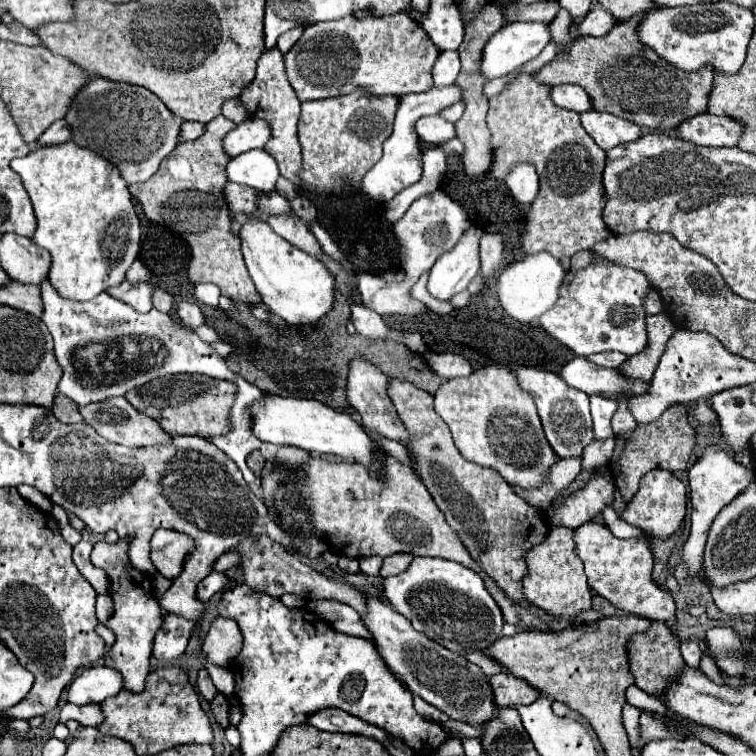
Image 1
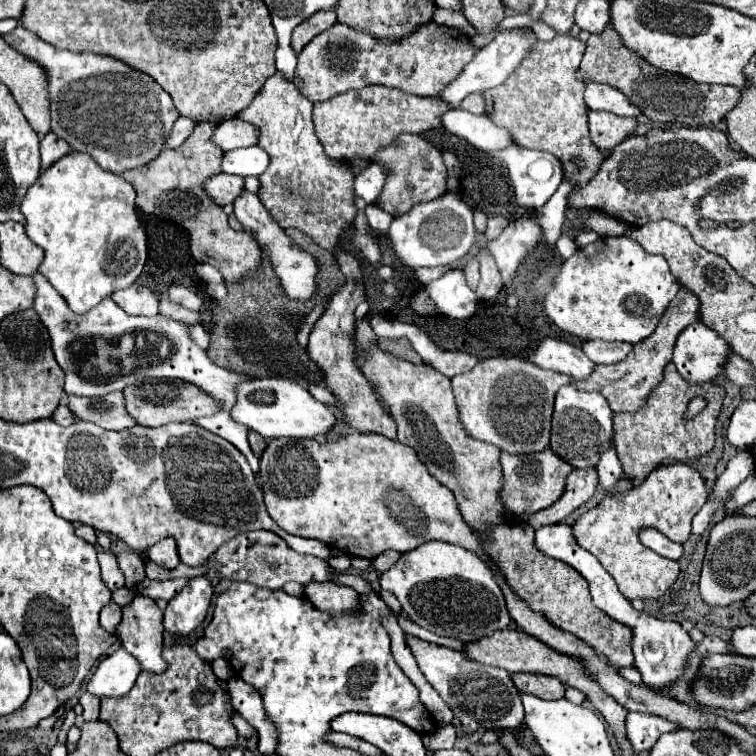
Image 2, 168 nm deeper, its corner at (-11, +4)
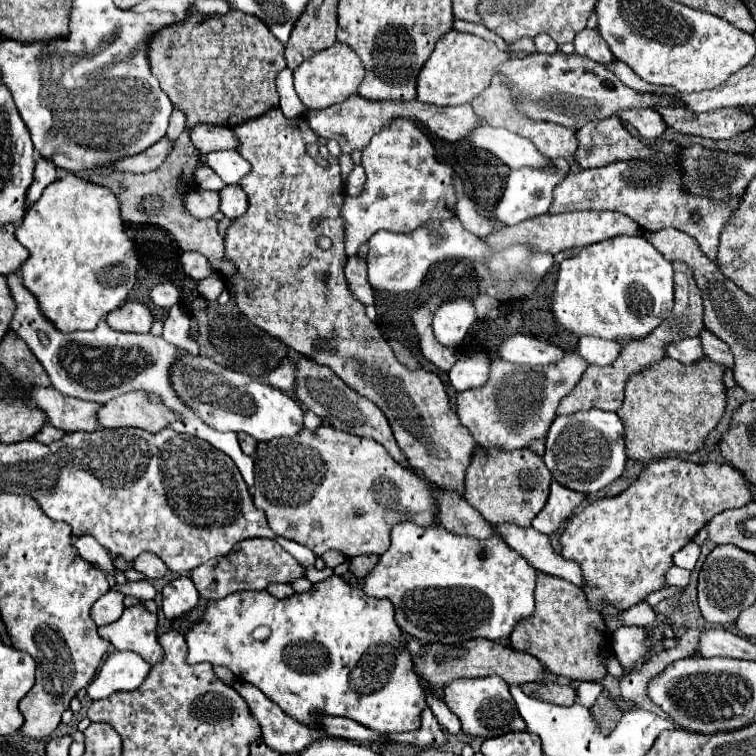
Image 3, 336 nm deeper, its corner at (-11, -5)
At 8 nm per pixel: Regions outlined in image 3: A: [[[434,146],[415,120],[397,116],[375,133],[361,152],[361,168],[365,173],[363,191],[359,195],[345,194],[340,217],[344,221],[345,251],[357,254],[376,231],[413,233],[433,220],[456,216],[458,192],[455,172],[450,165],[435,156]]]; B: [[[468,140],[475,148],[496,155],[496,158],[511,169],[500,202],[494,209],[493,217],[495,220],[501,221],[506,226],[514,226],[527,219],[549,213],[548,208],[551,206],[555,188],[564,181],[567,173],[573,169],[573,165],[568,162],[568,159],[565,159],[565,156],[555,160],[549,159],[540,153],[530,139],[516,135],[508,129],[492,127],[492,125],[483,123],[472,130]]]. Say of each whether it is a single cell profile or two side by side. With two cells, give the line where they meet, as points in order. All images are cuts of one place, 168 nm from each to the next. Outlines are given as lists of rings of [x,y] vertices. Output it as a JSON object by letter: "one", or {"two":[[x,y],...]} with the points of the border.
{"A":"one","B":{"two":[[555,160],[555,172],[548,172],[528,166],[511,170]]}}

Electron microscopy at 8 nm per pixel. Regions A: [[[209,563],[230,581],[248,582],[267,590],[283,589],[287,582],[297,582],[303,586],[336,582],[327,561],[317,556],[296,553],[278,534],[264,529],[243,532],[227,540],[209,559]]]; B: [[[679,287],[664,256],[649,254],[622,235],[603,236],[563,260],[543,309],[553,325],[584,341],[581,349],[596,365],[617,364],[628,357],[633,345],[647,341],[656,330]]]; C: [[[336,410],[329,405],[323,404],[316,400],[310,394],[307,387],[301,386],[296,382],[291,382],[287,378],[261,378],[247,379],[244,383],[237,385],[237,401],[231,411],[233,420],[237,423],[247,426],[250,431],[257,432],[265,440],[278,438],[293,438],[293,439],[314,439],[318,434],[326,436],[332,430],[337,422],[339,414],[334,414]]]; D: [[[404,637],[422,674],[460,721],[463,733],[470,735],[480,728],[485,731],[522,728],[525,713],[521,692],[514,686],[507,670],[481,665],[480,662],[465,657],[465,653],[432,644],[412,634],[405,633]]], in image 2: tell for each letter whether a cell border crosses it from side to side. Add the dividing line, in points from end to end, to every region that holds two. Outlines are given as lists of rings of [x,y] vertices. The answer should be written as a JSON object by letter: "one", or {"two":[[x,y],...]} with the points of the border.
{"A":"one","B":{"two":[[584,342],[586,340],[624,341],[631,346]]},"C":"one","D":"one"}

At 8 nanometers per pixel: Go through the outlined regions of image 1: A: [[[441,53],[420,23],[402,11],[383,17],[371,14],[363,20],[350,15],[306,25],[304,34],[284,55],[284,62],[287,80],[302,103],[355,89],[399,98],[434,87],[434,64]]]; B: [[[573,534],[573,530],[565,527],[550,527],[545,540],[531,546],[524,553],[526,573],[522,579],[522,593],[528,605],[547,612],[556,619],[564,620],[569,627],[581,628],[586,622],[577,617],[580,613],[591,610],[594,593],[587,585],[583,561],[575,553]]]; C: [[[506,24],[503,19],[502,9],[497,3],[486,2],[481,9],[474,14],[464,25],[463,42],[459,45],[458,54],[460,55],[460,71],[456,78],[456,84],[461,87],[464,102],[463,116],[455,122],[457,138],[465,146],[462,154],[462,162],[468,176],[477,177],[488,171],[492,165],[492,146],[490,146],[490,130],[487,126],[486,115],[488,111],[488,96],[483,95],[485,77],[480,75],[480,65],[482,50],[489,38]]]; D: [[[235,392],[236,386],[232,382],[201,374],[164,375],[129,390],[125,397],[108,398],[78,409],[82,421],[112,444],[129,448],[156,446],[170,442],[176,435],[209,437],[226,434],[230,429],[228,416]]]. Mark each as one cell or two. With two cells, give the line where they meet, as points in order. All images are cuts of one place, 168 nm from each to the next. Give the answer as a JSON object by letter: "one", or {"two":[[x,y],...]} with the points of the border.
{"A":"one","B":"one","C":"one","D":{"two":[[125,397],[130,405],[152,418],[171,437]]}}

